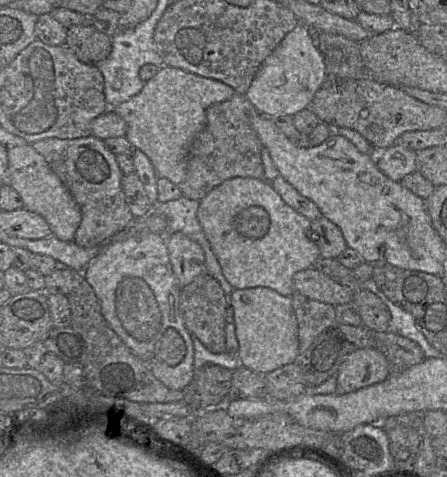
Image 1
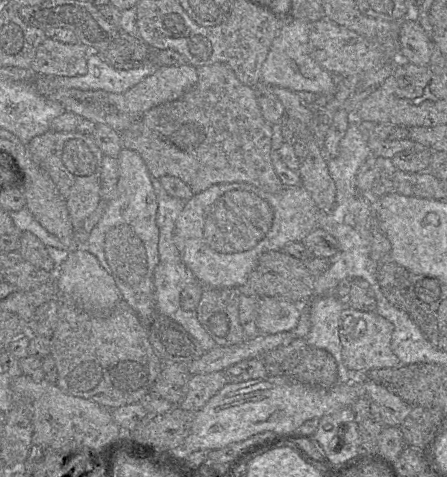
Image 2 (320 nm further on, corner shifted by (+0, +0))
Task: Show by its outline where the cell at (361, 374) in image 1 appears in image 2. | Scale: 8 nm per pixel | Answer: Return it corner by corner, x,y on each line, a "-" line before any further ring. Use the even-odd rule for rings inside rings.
346,305
339,322
339,338
342,359
353,376
366,374
372,369
394,368
400,365
399,358
391,350
394,326
377,312
364,312

